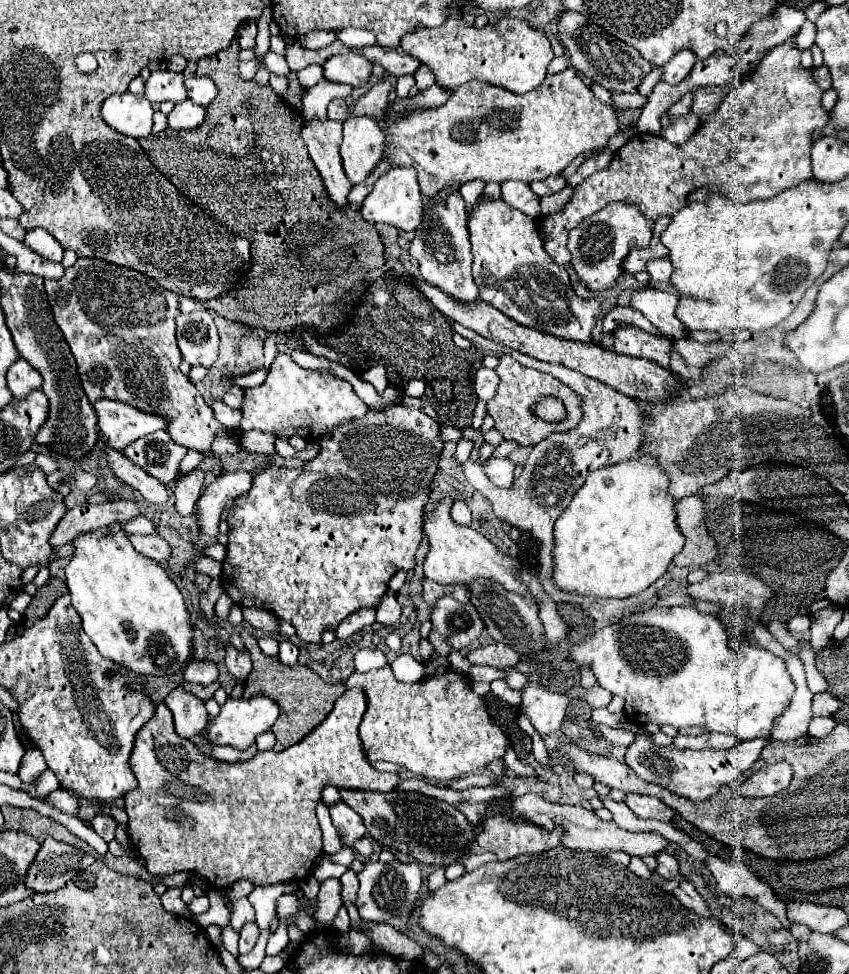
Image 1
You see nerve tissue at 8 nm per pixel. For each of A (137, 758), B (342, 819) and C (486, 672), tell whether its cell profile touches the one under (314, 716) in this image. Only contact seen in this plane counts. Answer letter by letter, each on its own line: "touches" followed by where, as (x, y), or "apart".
A: touches (312, 730)
B: apart
C: apart

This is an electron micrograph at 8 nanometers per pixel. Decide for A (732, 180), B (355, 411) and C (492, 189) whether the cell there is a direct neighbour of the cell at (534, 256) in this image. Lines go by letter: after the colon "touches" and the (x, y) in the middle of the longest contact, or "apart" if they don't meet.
A: touches (544, 248)
B: apart
C: touches (488, 198)

